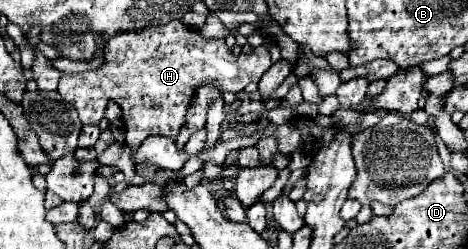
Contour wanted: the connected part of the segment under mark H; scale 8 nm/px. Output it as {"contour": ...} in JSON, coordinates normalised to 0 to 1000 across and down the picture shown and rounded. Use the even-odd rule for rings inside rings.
{"contour":[[[365,84],[357,100],[306,116],[297,133],[259,133],[241,149],[229,173],[229,221],[224,253],[212,277],[156,293],[156,301],[130,301],[126,317],[126,378],[137,406],[152,410],[165,442],[175,502],[207,502],[222,470],[229,406],[241,398],[259,430],[259,478],[267,510],[267,582],[280,598],[293,598],[301,566],[310,566],[318,542],[348,542],[348,550],[378,550],[382,518],[391,502],[391,470],[400,446],[400,422],[408,414],[408,390],[417,382],[421,349],[434,333],[459,333],[476,365],[511,373],[532,333],[549,333],[558,301],[579,269],[575,197],[566,181],[545,193],[536,221],[511,221],[502,229],[481,173],[481,149],[447,157],[434,149],[425,124],[400,124],[387,84]]]}

